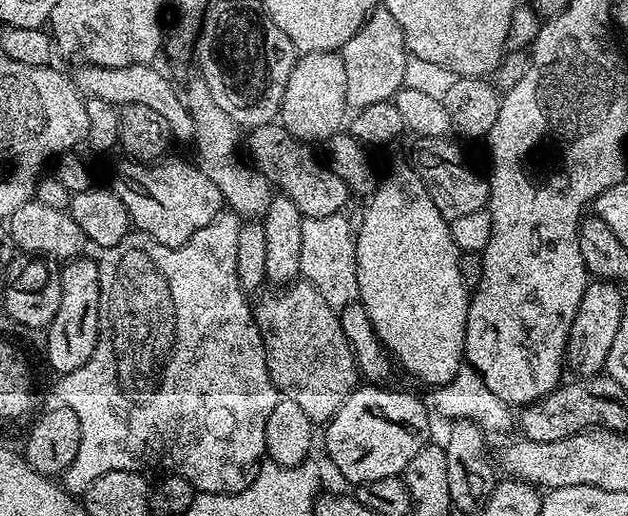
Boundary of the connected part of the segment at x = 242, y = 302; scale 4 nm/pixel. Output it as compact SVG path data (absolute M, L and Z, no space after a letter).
M230 212L220 213L218 218L213 219L211 223L205 228L201 228L201 232L197 232L188 240L185 246L166 246L157 240L146 236L128 236L122 238L116 246L106 247L102 251L103 258L98 259L99 263L99 287L101 288L101 300L99 301L99 339L95 345L95 350L89 356L89 360L85 364L81 364L81 368L77 368L73 372L62 375L58 379L55 390L59 393L58 401L62 405L67 406L77 416L77 420L81 424L81 444L77 448L77 456L67 465L67 469L61 475L61 485L69 494L76 496L82 495L85 490L89 488L99 477L104 476L109 472L148 472L147 470L167 470L168 475L175 475L183 477L185 481L190 482L198 493L201 494L236 494L245 488L249 488L252 478L255 476L257 467L260 465L261 459L264 457L266 451L266 424L269 421L269 416L272 415L273 410L281 399L278 388L273 384L273 380L269 376L269 368L267 367L267 353L263 347L263 337L259 331L259 326L255 323L255 312L250 302L248 295L244 294L241 284L239 283L239 276L237 274L237 236L239 235L239 227L241 219L239 215Z

